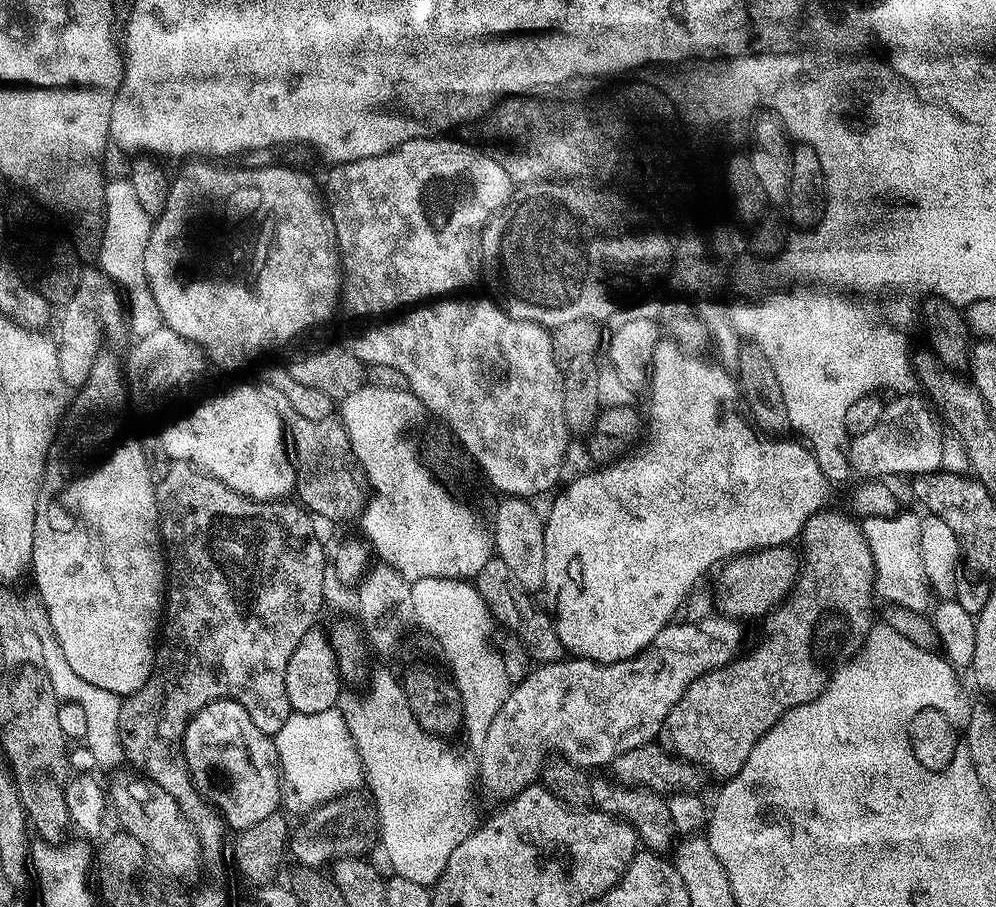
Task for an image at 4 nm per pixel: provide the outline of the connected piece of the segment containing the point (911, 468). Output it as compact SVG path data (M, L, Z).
M910 394L893 397L881 407L878 422L866 432L851 439L850 466L860 478L892 478L894 474L929 474L941 469L942 434L932 432L937 424L921 398L912 398Z

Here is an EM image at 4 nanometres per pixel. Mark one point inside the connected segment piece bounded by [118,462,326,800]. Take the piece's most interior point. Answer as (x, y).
(243, 577)

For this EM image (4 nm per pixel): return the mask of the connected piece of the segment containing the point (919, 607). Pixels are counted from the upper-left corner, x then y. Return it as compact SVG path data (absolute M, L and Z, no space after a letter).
M901 511L890 518L863 517L865 544L870 548L874 592L888 604L897 604L906 610L927 613L930 608L930 589L924 569L924 554L919 542L919 515Z

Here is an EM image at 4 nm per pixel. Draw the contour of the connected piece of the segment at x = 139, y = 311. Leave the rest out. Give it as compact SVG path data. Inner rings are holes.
M128 179L109 180L105 183L104 233L100 239L98 264L110 280L117 282L122 288L124 286L126 322L130 328L132 326L133 337L136 338L153 333L164 322L146 278L146 242L150 242L153 223L153 216L146 214L146 209L140 205L134 186L130 186Z

